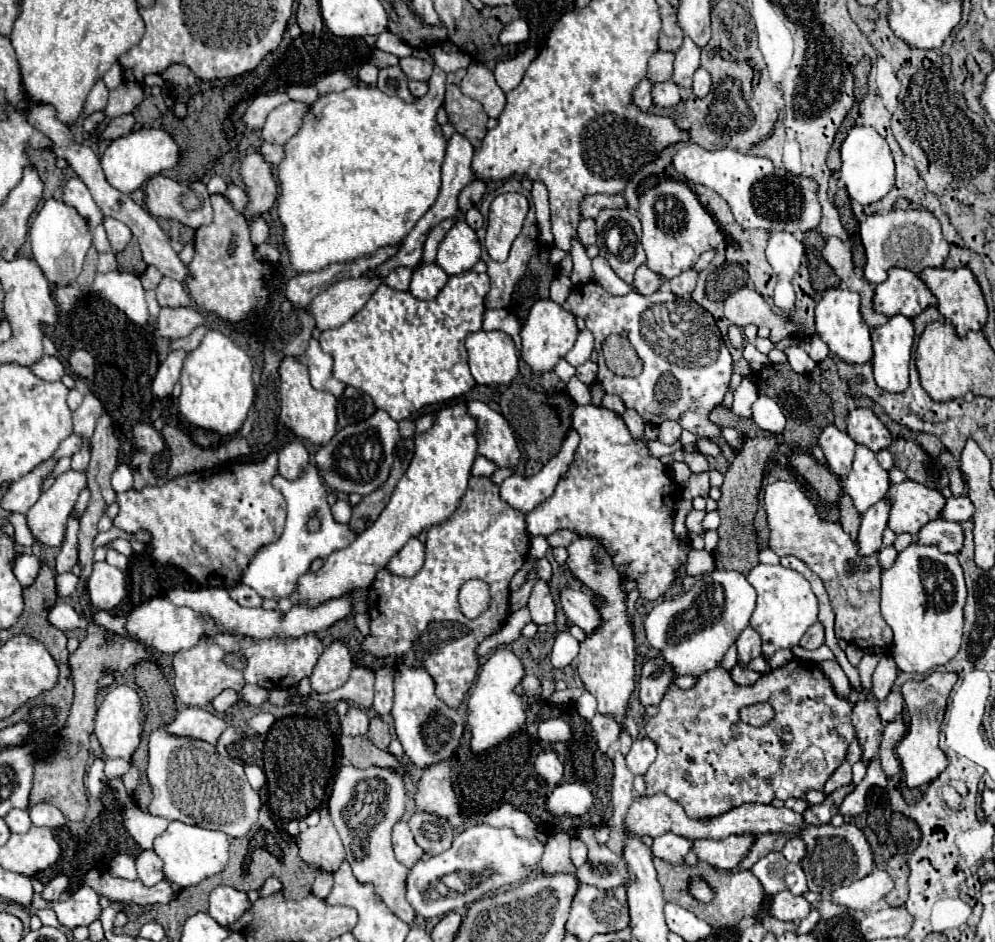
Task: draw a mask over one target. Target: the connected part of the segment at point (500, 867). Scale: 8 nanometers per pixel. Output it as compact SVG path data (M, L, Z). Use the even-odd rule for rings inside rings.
M488 824L470 826L454 838L452 846L446 852L438 856L424 856L410 868L410 874L406 878L408 902L412 904L416 914L422 918L444 916L446 912L462 908L466 902L474 902L496 888L502 888L514 882L524 882L524 878L538 868L542 854L544 854L544 844L538 838L518 838L508 828L492 828ZM452 872L474 874L478 878L478 884L466 890L464 894L460 892L450 892L446 896L434 894L438 880Z

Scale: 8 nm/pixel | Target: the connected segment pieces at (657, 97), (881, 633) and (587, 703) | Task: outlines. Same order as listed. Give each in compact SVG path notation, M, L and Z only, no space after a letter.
M672 80L654 84L654 88L652 88L654 104L658 104L658 106L678 106L682 102L680 92L682 92L682 88L680 86L674 86Z
M778 480L766 484L764 506L770 528L770 548L778 556L792 554L800 558L824 582L832 610L836 614L836 638L844 638L860 650L880 648L884 654L890 654L894 638L890 626L880 614L882 568L878 564L878 552L874 552L872 556L860 556L858 542L854 542L850 534L842 530L840 522L822 520L810 498L794 482Z
M584 692L578 700L576 700L576 710L582 718L590 720L596 714L596 698L590 692Z

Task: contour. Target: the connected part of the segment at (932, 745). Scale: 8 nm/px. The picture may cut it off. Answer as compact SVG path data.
M932 672L920 682L908 680L902 684L902 696L910 714L910 728L904 740L898 744L896 754L902 764L906 786L924 786L934 778L938 778L938 774L948 766L948 756L940 750L938 736L940 736L940 724L944 718L946 698L952 686L956 684L956 678L958 678L956 672Z

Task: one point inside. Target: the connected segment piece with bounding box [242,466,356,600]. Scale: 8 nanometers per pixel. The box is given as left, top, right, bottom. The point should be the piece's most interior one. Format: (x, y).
(274, 573)

